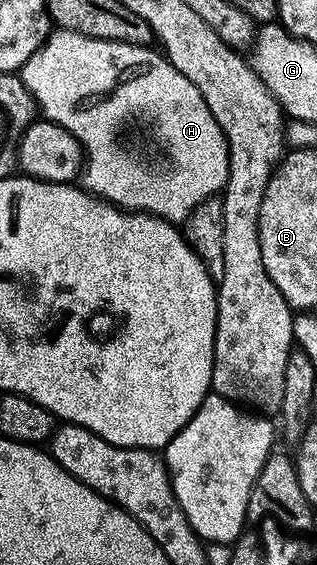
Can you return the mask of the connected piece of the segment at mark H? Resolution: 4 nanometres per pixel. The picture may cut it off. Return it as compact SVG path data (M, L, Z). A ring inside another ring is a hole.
M56 30L49 35L40 49L24 63L23 68L19 69L18 75L24 81L24 85L28 87L28 93L35 100L36 107L42 113L43 119L52 120L58 126L65 128L79 142L81 148L84 149L86 163L82 168L82 184L93 196L98 196L101 200L107 200L108 203L115 204L117 208L133 212L149 212L151 216L160 216L163 220L183 222L194 210L194 206L198 206L210 196L223 193L224 184L228 181L228 143L224 138L224 131L220 129L218 122L214 122L214 114L210 114L210 106L206 106L206 98L202 98L202 94L198 94L198 86L194 86L194 82L190 82L190 78L186 78L186 74L179 72L168 61L167 56L161 54L155 47L143 44L123 44L113 40L99 40L98 38L83 36L77 32ZM95 96L120 96L120 100L92 100ZM127 120L141 120L152 131L152 136L156 139L157 146L164 151L164 160L158 161L157 164L148 162L140 156L135 156L130 149L123 148L116 141L116 131Z

